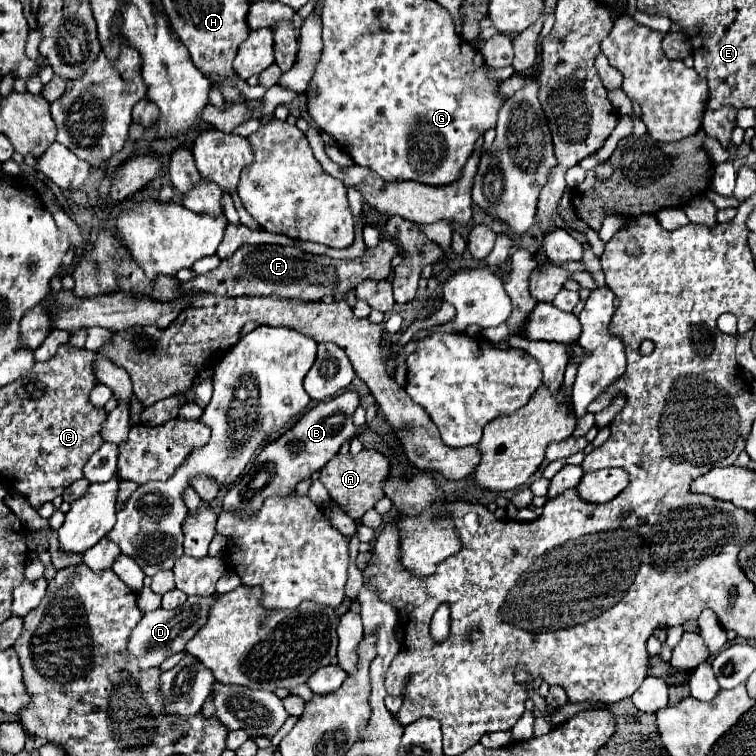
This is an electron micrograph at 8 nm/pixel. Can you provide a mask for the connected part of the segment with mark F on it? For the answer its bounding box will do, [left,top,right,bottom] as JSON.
[182,240,398,300]

